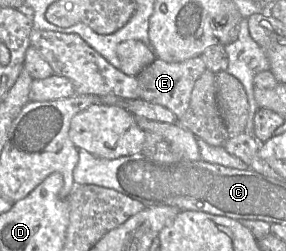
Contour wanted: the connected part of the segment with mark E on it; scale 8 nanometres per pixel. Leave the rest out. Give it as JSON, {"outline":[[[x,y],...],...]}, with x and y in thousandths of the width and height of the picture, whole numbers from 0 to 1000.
{"outline":[[[703,219],[619,251],[587,251],[542,231],[476,303],[486,343],[486,390],[584,430],[626,474],[661,418],[682,323],[720,275]]]}

